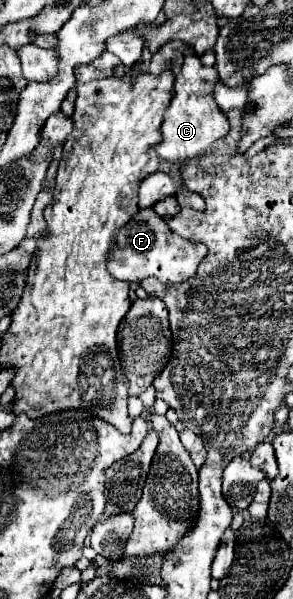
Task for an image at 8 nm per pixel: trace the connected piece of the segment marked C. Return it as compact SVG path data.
M194 51L184 55L182 71L176 75L174 97L164 113L162 121L162 143L156 145L156 153L170 163L184 163L188 159L204 155L204 151L220 137L228 135L228 117L216 107L212 97L212 87L216 85L218 71L214 67L204 67Z

